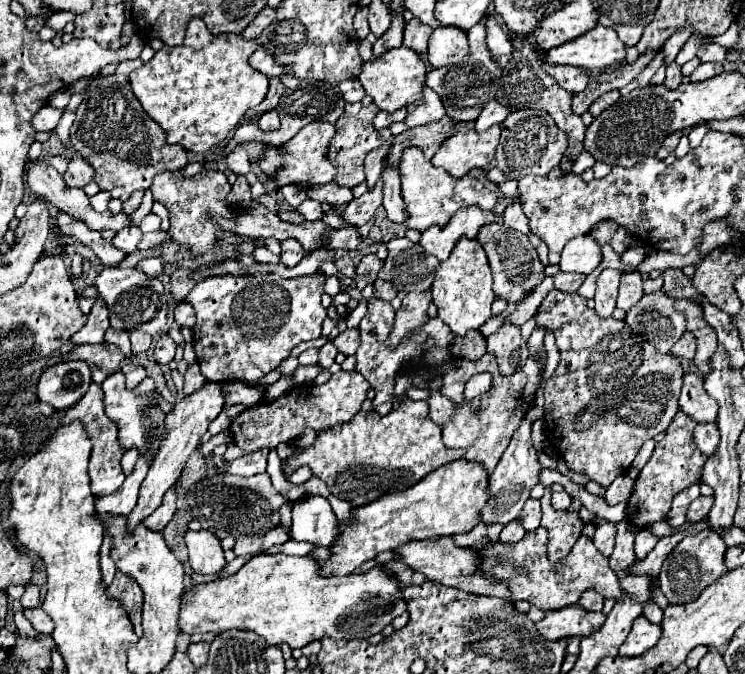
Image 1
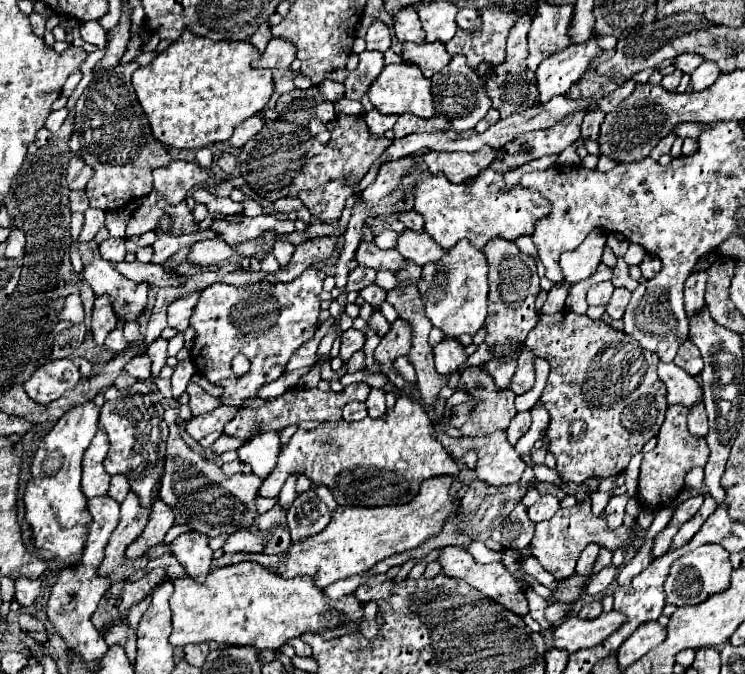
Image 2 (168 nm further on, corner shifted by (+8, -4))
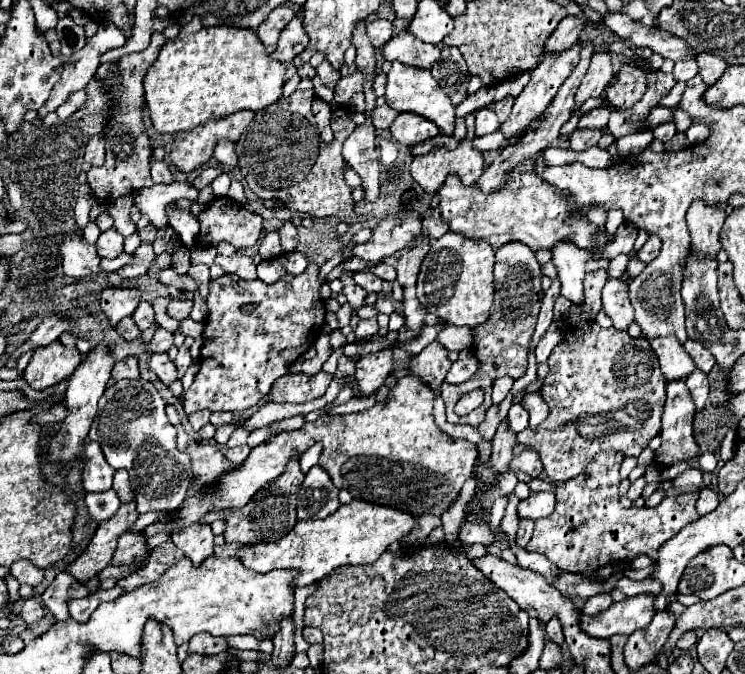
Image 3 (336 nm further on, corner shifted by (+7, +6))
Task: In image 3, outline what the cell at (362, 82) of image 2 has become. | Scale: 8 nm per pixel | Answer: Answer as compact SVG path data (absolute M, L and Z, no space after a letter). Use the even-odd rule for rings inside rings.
M355 71L353 75L347 75L347 77L341 77L335 85L335 97L333 97L333 103L337 107L341 105L349 105L349 99L353 93L361 91L363 89L363 75L359 71Z

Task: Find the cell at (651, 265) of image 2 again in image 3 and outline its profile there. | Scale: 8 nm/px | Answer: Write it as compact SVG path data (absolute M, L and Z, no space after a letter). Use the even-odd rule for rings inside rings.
M649 237L649 241L637 251L637 257L643 263L651 263L659 255L659 249L661 249L661 239L659 237Z

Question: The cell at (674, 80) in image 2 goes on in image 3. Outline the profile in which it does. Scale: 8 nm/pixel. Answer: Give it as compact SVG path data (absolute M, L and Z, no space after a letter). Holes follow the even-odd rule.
M683 57L681 61L675 63L675 69L673 69L675 81L689 81L689 79L693 79L697 73L699 73L699 67L697 67L697 63L695 63L695 57Z

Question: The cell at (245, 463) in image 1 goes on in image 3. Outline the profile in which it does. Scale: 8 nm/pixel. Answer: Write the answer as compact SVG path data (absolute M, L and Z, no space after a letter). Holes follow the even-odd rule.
M239 445L239 447L233 447L233 449L227 449L225 457L227 457L227 459L229 459L231 463L239 465L239 463L243 463L243 461L247 459L249 451L251 451L251 447L249 447L249 445Z

